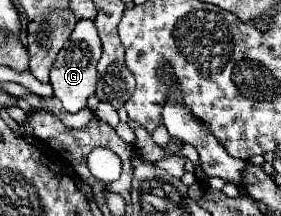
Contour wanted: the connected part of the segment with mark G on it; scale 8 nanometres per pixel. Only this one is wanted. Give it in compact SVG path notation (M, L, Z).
M80 20L70 34L70 38L64 42L64 48L58 52L58 58L50 72L50 84L54 88L54 96L64 104L68 112L78 112L86 106L88 96L96 90L96 64L102 56L102 42L98 36L98 30L92 20Z

